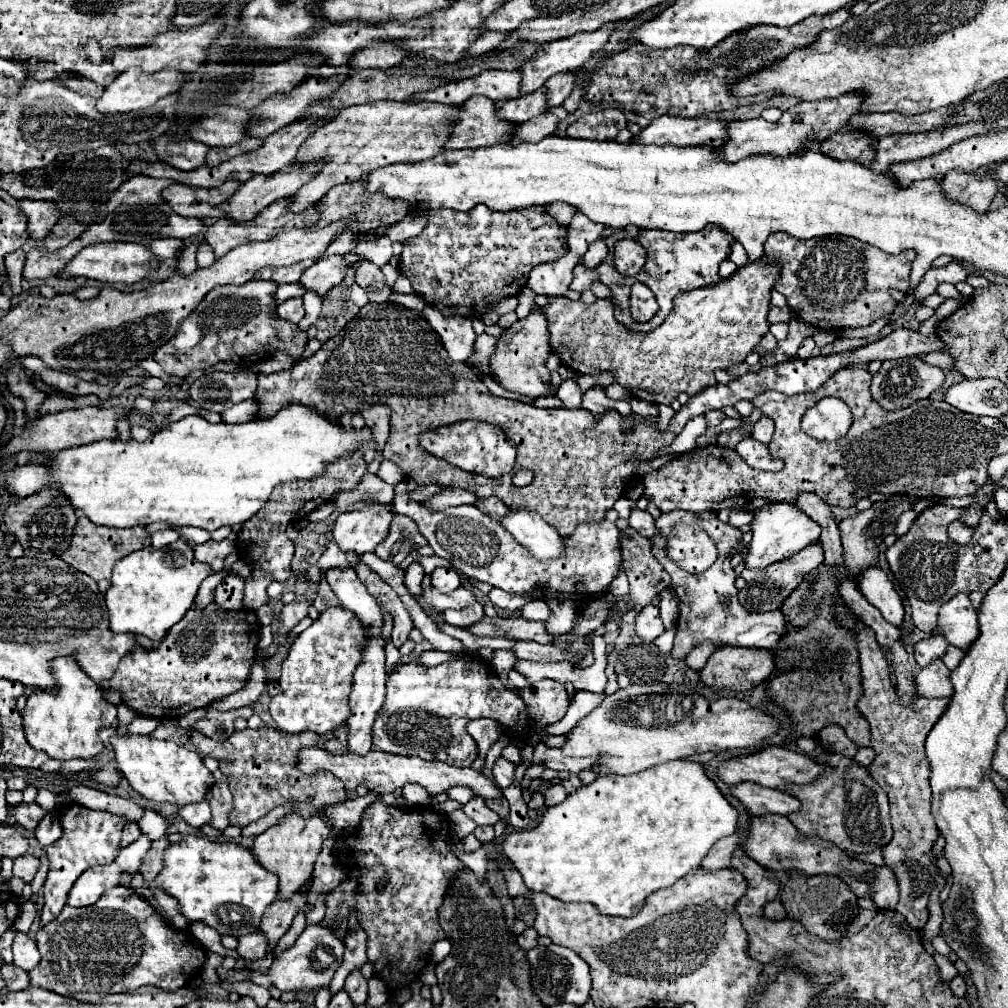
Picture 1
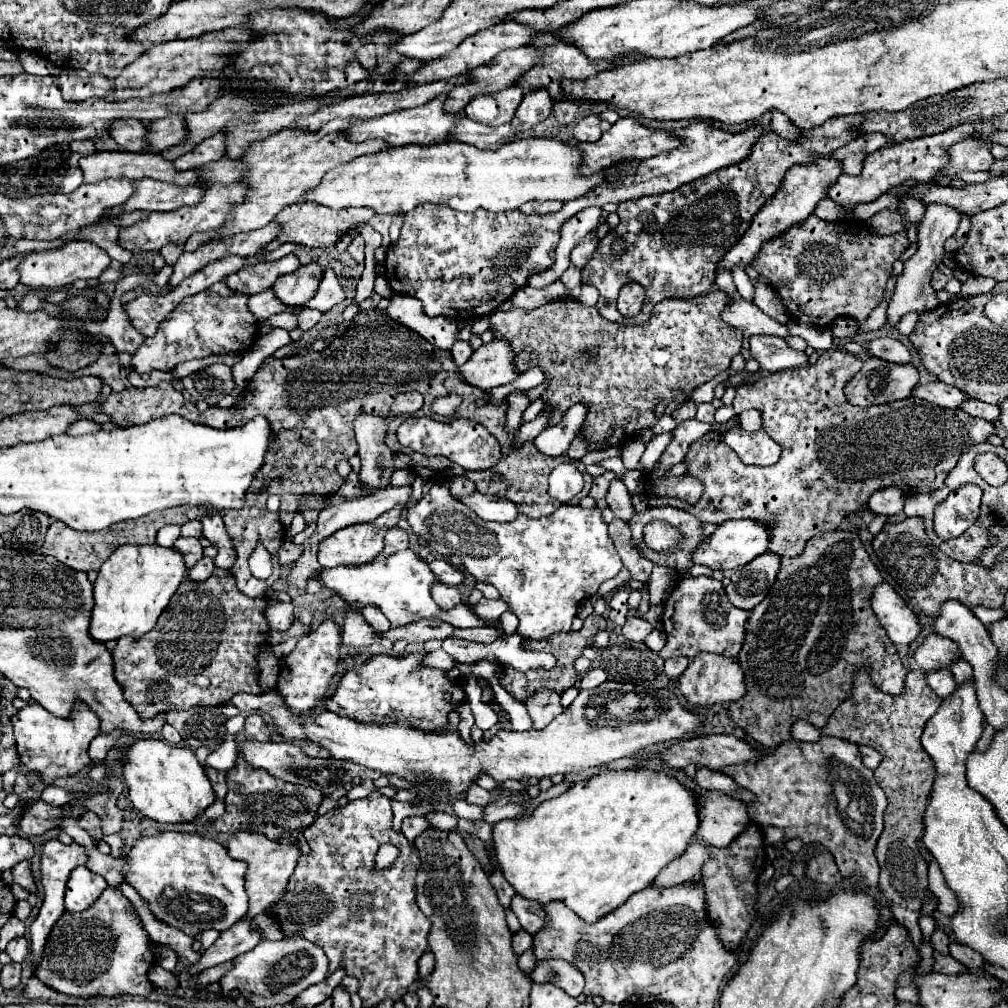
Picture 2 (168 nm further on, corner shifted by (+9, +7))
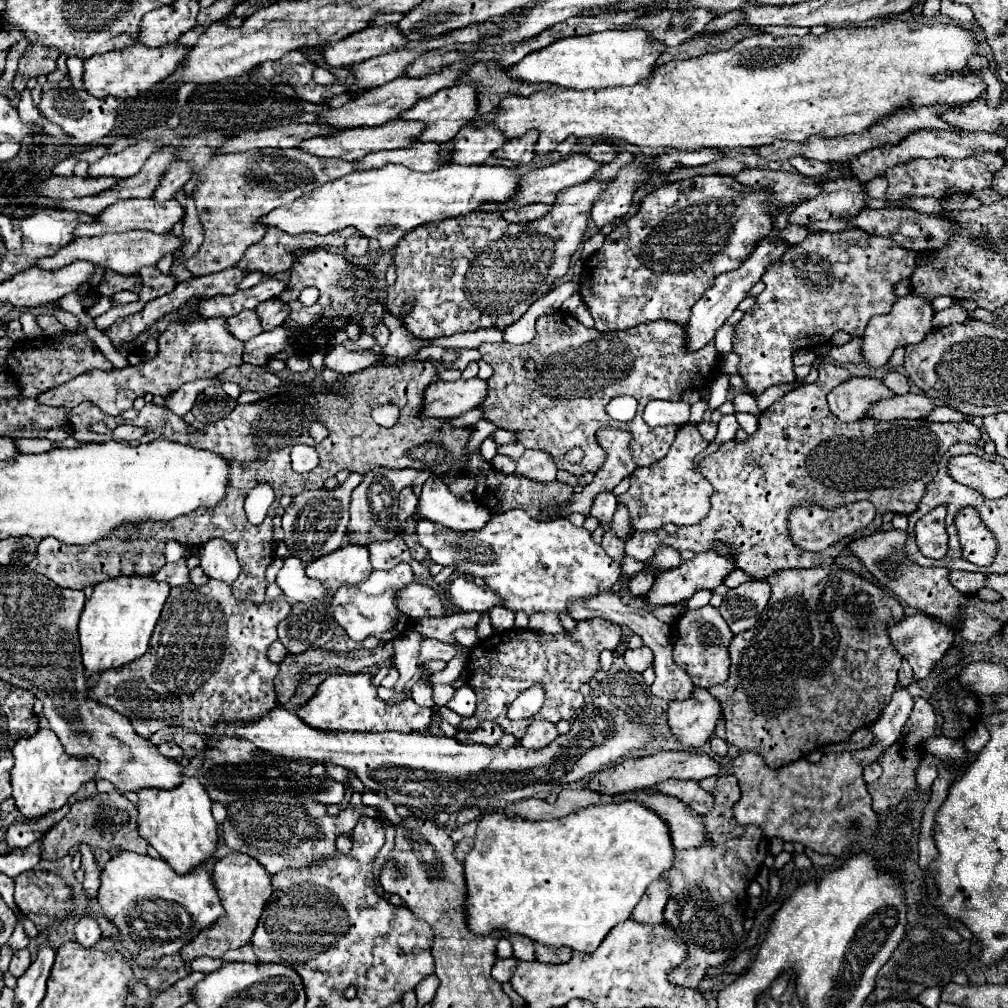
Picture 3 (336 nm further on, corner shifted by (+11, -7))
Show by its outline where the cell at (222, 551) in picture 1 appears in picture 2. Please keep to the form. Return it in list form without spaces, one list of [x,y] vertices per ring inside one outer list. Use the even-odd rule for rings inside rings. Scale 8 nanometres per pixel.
[[[180,537],[180,539],[176,539],[176,543],[172,547],[184,555],[184,563],[186,563],[188,569],[196,561],[202,559],[202,545],[200,545],[198,539],[184,539],[184,537]]]

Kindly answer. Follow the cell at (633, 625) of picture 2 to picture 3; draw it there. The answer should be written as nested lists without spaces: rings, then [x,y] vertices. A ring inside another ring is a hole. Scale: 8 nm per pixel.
[[[642,645],[642,647],[638,647],[638,649],[626,649],[626,651],[624,651],[624,661],[626,661],[626,665],[628,665],[632,671],[636,671],[636,673],[642,673],[648,665],[652,665],[652,659],[654,659],[654,655],[652,655],[652,651],[650,651],[646,645]]]

